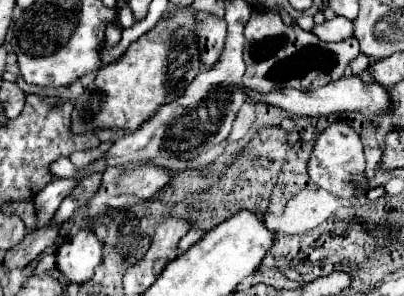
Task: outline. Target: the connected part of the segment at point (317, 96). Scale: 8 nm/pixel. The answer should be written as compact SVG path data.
M351 74L351 76L345 76L341 80L335 80L319 90L295 90L295 88L281 88L281 90L273 90L273 92L257 92L257 90L251 90L251 88L243 88L245 96L251 100L251 102L261 102L261 104L269 104L269 106L277 106L277 108L283 108L291 114L303 114L303 116L325 116L325 114L333 114L333 112L353 112L353 110L369 110L371 114L383 114L387 112L387 88L379 86L379 84L369 84L365 86L361 82L359 76Z

